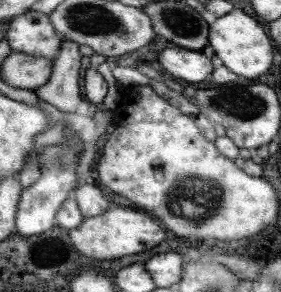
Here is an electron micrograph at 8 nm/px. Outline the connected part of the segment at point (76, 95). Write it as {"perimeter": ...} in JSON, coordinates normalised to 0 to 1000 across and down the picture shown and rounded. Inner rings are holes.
{"perimeter":[[[231,127],[221,185],[206,188],[189,267],[164,295],[142,298],[128,322],[157,346],[189,356],[221,384],[260,384],[299,349],[292,315],[292,158]]]}

